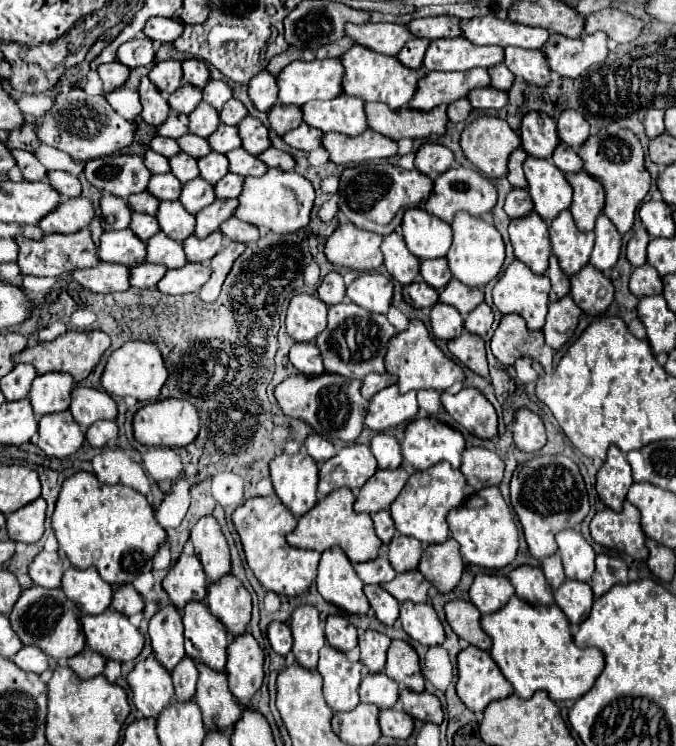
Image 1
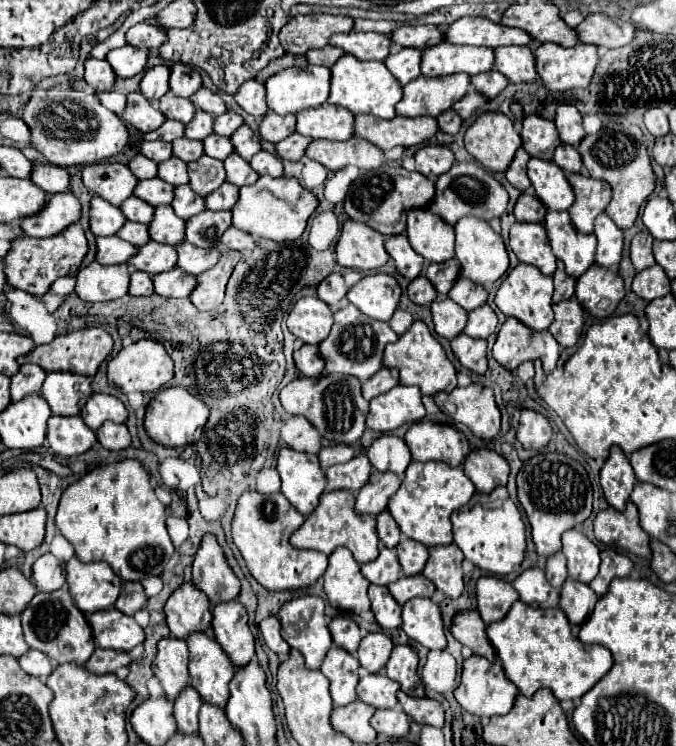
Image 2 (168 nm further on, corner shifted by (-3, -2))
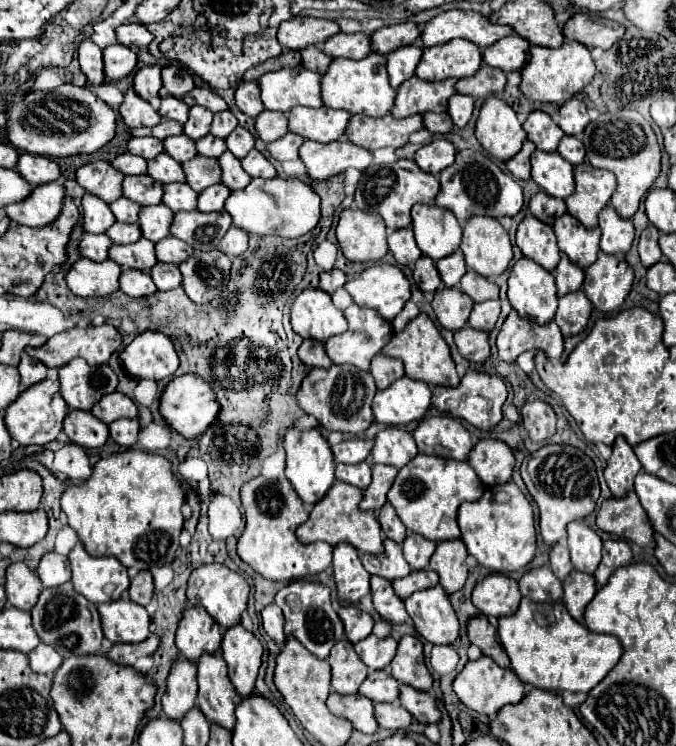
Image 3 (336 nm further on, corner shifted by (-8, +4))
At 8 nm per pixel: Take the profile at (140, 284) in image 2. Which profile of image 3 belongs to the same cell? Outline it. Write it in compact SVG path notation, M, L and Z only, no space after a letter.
M124 270L120 276L120 290L128 296L150 296L156 292L156 286L148 272L142 270Z

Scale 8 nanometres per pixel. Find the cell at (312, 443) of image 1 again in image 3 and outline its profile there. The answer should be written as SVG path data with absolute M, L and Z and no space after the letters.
M350 438L350 440L342 440L338 444L332 446L334 452L334 460L342 462L342 464L358 464L362 460L368 458L372 450L372 442L362 440L362 438Z

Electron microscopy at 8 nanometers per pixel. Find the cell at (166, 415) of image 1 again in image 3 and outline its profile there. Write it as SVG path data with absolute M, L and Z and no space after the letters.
M196 374L176 376L174 380L170 380L166 390L162 392L160 414L168 422L168 426L172 430L176 430L178 434L182 434L184 438L198 438L214 422L214 418L216 418L216 414L220 410L220 406L218 406L218 402L214 398L216 396L214 396L210 384L204 382L200 376L196 376Z

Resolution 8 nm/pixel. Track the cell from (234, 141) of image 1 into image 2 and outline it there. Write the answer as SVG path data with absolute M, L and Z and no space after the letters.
M211 134L203 140L203 148L205 148L205 154L211 156L211 158L217 158L217 160L225 160L231 152L233 152L233 146L229 144L229 138L225 136L217 136L217 134Z

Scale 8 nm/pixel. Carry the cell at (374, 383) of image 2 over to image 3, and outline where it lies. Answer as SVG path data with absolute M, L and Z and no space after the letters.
M378 354L378 358L372 360L370 374L374 376L378 390L384 390L394 380L404 376L404 366L402 366L402 360L398 360L398 358L388 358L384 354Z

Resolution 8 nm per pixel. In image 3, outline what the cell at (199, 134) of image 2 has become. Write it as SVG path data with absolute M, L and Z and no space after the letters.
M192 106L190 108L190 118L184 124L184 134L190 136L192 140L204 138L210 130L210 124L212 124L212 112L202 108L202 106Z

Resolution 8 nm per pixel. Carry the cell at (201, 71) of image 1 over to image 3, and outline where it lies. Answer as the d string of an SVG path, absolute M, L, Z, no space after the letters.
M174 64L162 68L162 82L164 82L166 92L170 92L170 96L174 96L174 98L182 98L190 90L194 90L192 74L188 70L184 70L184 68L180 70Z

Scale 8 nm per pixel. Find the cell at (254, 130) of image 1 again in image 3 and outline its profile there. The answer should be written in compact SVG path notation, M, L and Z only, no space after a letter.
M238 126L238 128L226 138L228 150L230 150L236 158L240 158L240 160L254 148L254 144L256 144L254 136L252 136L246 128L242 128L242 126Z

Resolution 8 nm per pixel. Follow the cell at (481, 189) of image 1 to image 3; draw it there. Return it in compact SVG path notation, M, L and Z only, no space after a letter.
M462 150L456 154L456 162L440 172L440 192L436 196L436 204L440 208L452 210L458 222L464 226L466 220L474 214L492 218L514 216L522 208L522 188L482 152Z

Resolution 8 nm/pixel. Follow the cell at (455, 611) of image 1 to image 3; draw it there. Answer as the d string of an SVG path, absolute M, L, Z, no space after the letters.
M484 614L472 616L468 618L468 638L472 644L476 644L484 656L490 656L498 666L508 668L510 660L498 640L496 628L488 622L488 618Z

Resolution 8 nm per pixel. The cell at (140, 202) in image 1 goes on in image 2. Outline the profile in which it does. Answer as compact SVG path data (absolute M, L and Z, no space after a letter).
M131 196L131 198L127 198L121 206L119 206L119 210L123 212L123 216L127 218L127 220L131 220L131 222L139 222L139 224L149 224L149 220L153 218L153 206L149 206L149 204L145 204L143 200L135 200L135 196Z

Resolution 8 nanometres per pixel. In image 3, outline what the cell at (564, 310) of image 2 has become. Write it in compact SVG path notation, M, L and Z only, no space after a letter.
M582 290L566 294L558 300L558 312L554 322L560 326L562 336L576 336L580 334L592 314L592 304Z

